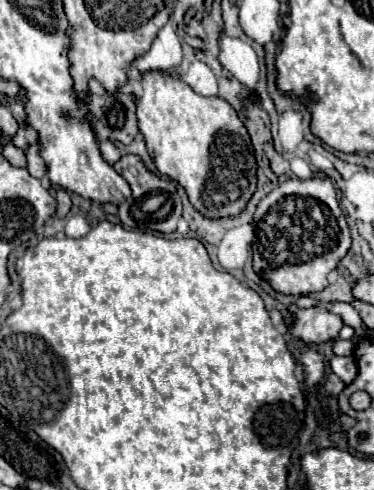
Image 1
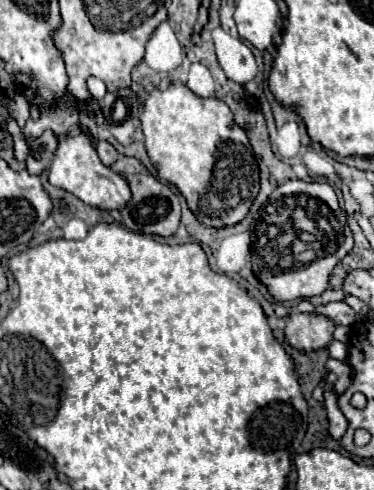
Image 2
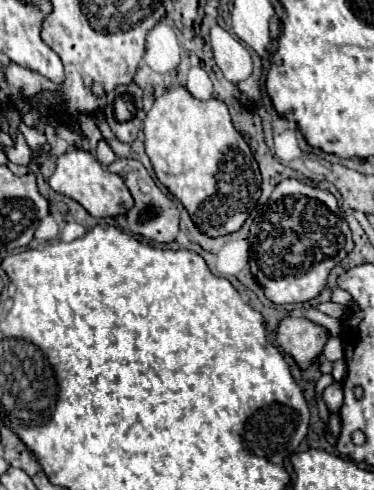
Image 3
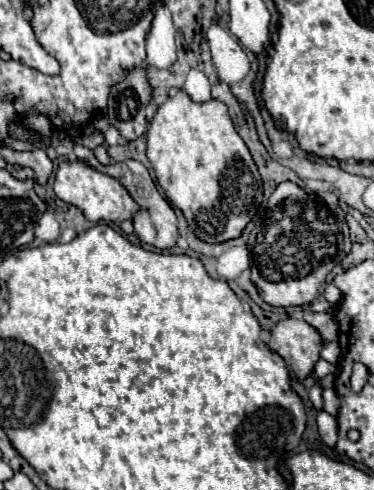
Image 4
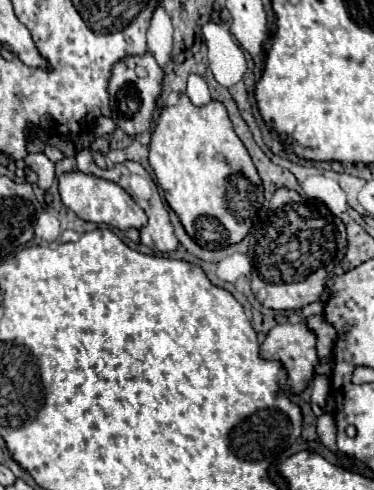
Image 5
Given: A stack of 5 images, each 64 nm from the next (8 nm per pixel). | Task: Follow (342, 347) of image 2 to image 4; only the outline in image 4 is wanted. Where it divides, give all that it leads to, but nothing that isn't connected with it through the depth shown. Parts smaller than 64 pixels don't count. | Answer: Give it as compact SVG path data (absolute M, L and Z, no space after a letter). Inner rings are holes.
M334 341L326 344L320 356L324 360L328 362L332 362L332 364L336 364L336 362L338 362L340 358L340 347L338 341Z

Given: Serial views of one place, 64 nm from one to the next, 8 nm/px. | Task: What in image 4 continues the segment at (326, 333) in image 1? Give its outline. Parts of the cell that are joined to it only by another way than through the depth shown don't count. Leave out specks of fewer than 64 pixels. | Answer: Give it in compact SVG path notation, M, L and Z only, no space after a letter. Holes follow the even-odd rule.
M286 318L272 328L268 348L280 354L296 380L302 382L312 374L316 360L320 360L322 338L304 320Z

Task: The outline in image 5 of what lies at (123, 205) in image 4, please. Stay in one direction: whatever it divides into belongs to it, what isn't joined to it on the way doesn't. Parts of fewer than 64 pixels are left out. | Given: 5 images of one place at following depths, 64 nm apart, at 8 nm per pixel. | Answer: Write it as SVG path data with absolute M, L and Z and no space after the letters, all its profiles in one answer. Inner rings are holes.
M70 172L60 176L60 198L64 202L66 208L70 208L78 218L86 220L86 222L94 222L94 224L106 224L112 228L118 228L122 232L136 228L142 230L146 224L146 216L144 210L128 196L128 192L124 192L118 184L112 184L108 180L90 176L90 174L82 174L82 172Z

